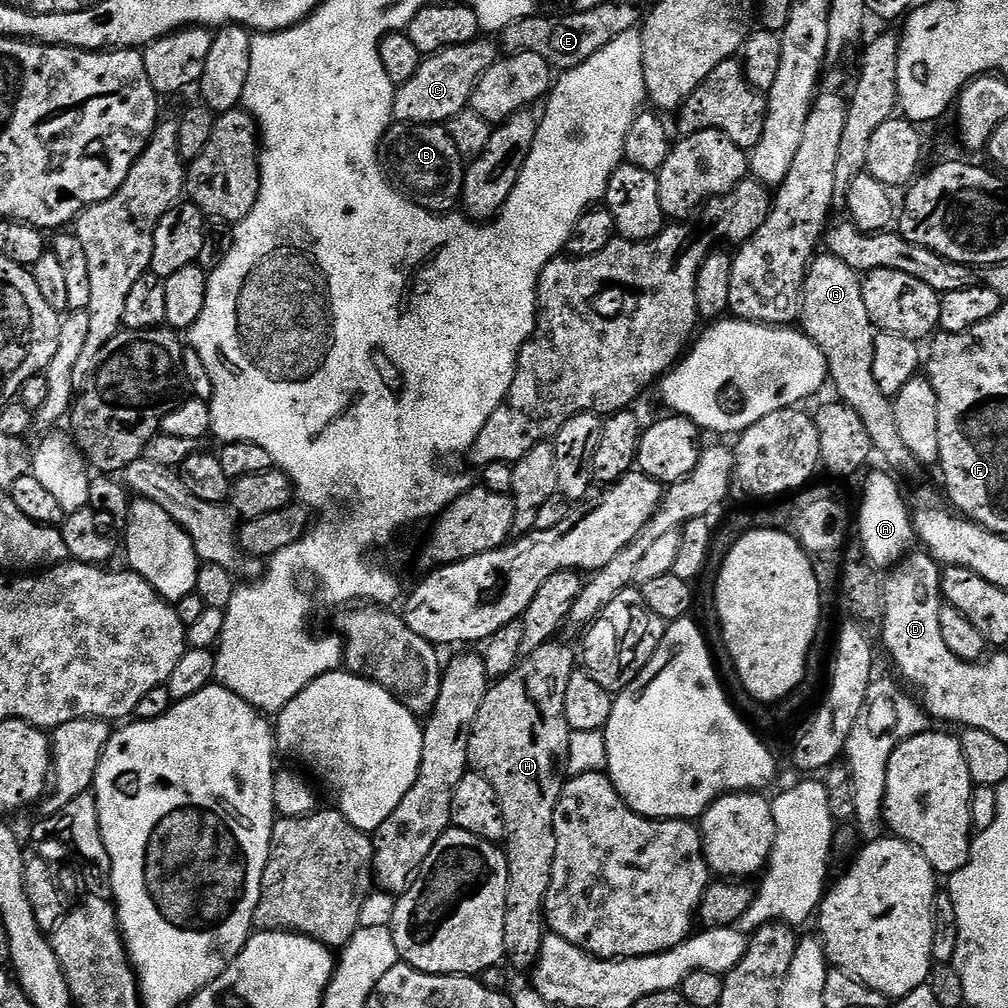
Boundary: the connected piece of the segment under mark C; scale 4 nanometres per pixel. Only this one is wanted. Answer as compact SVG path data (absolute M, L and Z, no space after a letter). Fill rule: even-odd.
M477 38L462 46L450 46L433 56L421 59L418 74L399 85L392 107L395 119L405 124L447 125L471 105L478 82L501 59L502 49L495 39Z

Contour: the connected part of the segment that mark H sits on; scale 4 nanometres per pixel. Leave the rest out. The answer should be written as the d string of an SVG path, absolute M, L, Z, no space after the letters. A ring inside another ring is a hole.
M561 642L543 644L538 646L538 650L527 653L516 665L515 670L506 674L502 679L495 681L489 687L486 698L478 710L478 718L474 718L474 730L470 734L470 746L468 747L468 763L471 771L482 774L490 786L494 786L494 794L498 794L502 814L506 822L506 855L508 857L508 905L506 906L506 938L504 939L504 954L507 963L512 963L516 968L525 968L531 970L536 967L536 959L540 956L542 942L546 935L546 921L544 919L544 903L546 894L550 890L550 878L552 877L552 863L556 853L556 835L554 834L554 810L558 806L558 798L562 794L566 783L565 764L568 759L568 738L570 729L566 722L566 685L570 683L573 672L578 668L578 656L571 652L566 645Z

